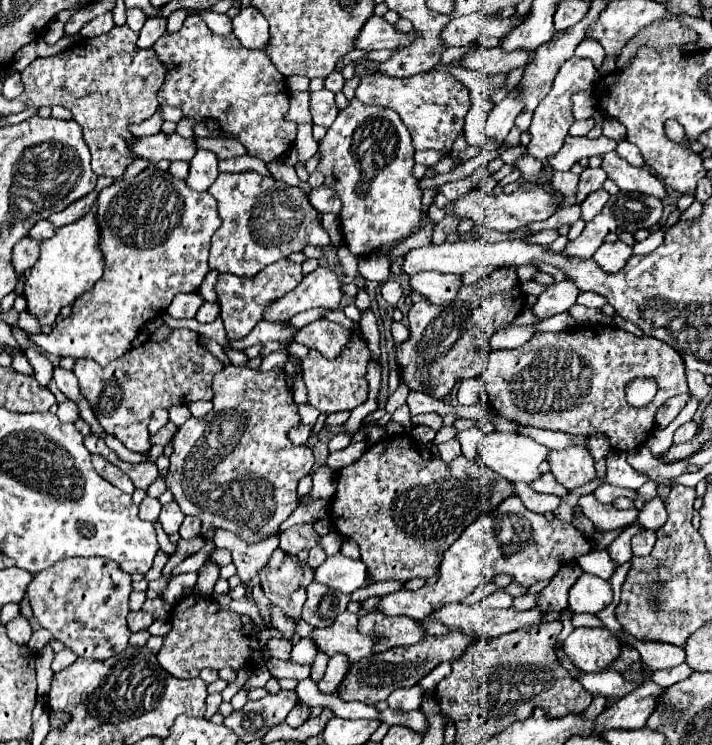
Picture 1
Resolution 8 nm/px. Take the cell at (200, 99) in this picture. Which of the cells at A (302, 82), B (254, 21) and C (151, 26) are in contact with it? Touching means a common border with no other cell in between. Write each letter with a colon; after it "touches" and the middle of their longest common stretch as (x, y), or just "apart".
A: touches (286, 86)
B: touches (244, 46)
C: touches (158, 38)

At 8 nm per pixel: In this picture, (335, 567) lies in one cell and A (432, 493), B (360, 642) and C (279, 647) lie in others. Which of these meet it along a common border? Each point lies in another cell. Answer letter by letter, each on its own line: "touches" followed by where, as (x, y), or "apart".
A: touches (366, 568)
B: apart
C: apart

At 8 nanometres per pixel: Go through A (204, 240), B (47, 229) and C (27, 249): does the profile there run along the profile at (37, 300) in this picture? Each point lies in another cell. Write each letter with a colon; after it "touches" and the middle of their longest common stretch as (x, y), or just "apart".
A: touches (101, 253)
B: touches (50, 237)
C: touches (38, 256)

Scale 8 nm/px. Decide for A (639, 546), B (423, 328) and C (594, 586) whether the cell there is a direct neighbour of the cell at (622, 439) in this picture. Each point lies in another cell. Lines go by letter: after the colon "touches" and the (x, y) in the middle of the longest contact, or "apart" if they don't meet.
A: apart
B: touches (486, 363)
C: apart

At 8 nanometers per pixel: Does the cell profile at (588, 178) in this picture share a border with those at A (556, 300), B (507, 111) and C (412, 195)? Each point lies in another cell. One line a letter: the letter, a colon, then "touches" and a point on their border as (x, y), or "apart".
A: apart
B: apart
C: apart

